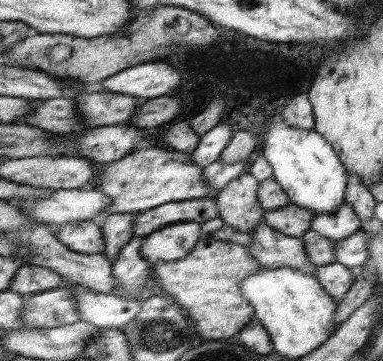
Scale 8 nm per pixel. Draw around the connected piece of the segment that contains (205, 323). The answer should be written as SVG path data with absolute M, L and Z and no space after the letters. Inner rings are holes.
M212 236L203 237L192 252L188 254L188 257L171 262L159 261L153 264L152 268L154 274L156 274L154 280L161 287L162 293L170 296L182 309L186 310L186 314L189 314L196 323L195 330L202 338L220 340L220 338L230 338L230 336L236 337L255 317L256 311L249 299L242 294L241 285L246 278L259 274L263 267L253 258L249 248L240 243L214 240Z

